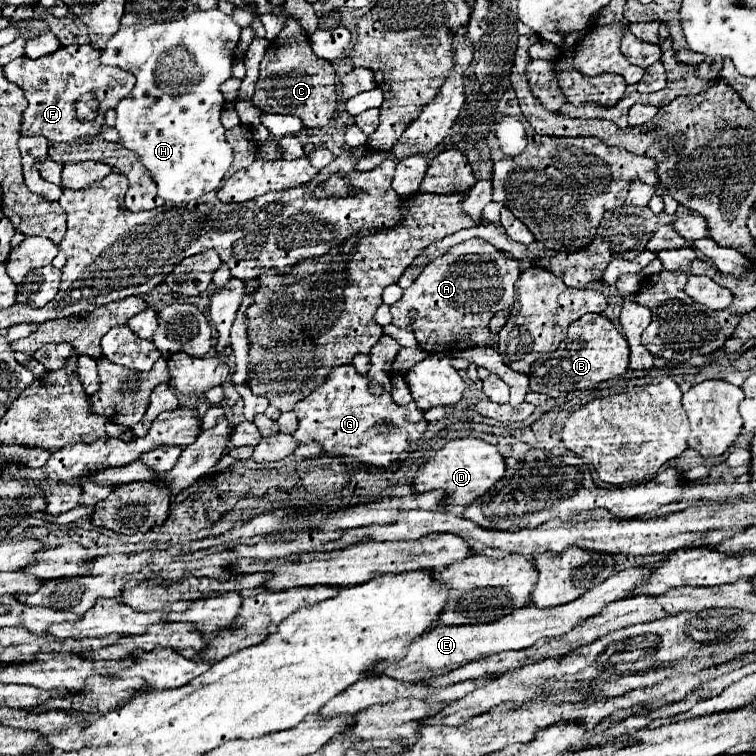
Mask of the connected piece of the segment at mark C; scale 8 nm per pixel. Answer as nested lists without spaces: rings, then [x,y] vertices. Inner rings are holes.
[[[295,17],[285,19],[285,27],[267,47],[251,103],[263,113],[295,115],[303,121],[307,129],[325,127],[335,117],[339,105],[335,69],[329,61],[319,59],[313,53],[309,37],[305,35],[303,27]]]

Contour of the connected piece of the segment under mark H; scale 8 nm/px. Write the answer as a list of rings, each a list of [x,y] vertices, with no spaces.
[[[211,9],[191,13],[189,17],[171,23],[121,27],[101,51],[99,61],[103,65],[119,65],[137,77],[133,91],[117,105],[115,129],[119,133],[119,143],[139,157],[143,167],[157,183],[157,193],[165,201],[183,203],[219,189],[233,161],[233,149],[225,139],[225,127],[221,125],[225,99],[219,85],[231,77],[239,33],[239,25],[229,15],[221,13],[219,9]]]

